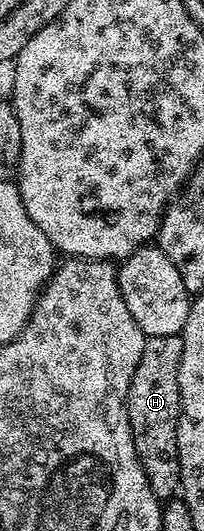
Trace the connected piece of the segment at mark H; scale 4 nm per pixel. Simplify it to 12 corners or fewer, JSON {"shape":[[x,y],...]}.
{"shape":[[180,335],[148,336],[129,386],[135,453],[158,499],[181,490]]}

